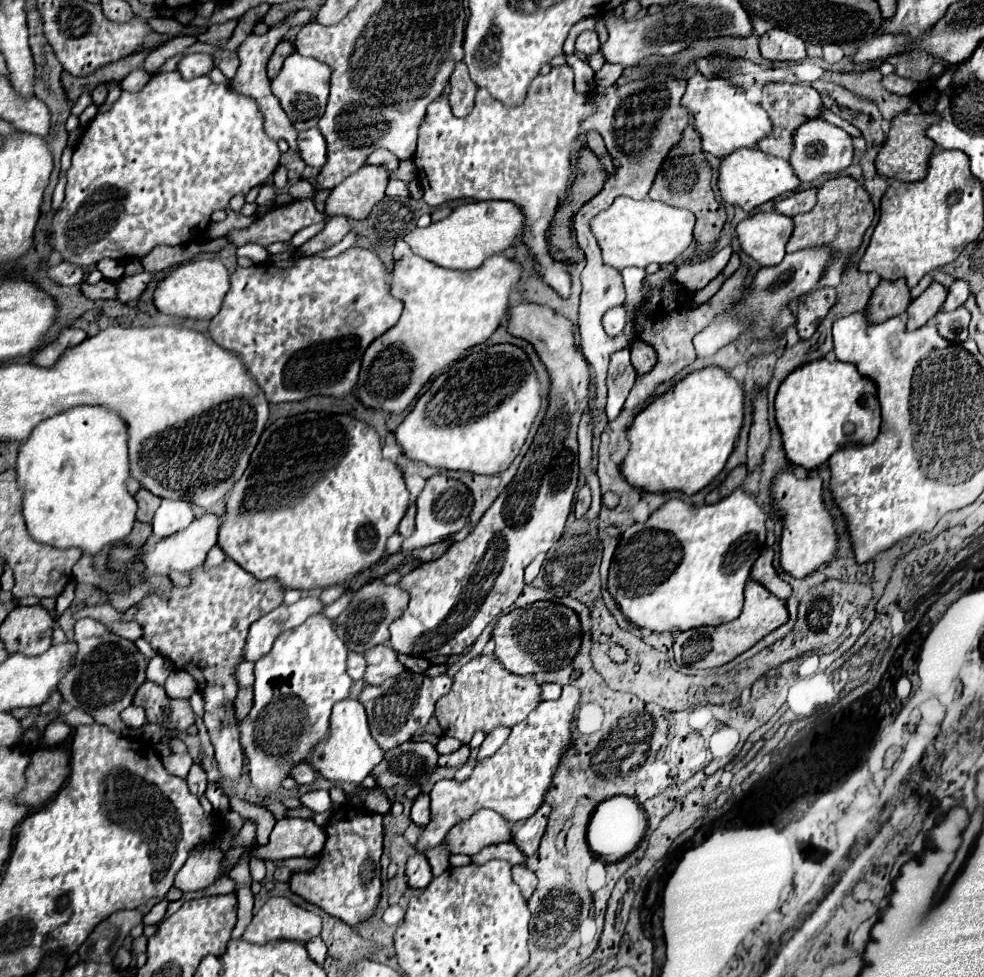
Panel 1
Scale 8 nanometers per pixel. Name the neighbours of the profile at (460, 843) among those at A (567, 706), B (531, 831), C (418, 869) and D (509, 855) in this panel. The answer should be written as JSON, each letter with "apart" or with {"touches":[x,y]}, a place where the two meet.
{"A":{"touches":[473,814]},"B":{"touches":[510,831]},"C":"apart","D":{"touches":[489,845]}}

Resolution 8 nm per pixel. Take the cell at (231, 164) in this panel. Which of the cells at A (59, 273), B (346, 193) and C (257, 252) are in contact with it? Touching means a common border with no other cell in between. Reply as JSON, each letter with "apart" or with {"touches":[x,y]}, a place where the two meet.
{"A":{"touches":[72,263]},"B":"apart","C":"apart"}

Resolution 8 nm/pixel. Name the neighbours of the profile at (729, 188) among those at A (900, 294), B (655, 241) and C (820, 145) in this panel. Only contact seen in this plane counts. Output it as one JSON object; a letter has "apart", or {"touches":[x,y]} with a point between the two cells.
{"A":"apart","B":"apart","C":{"touches":[793,171]}}

